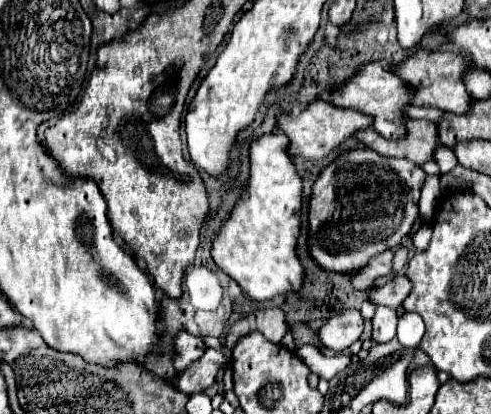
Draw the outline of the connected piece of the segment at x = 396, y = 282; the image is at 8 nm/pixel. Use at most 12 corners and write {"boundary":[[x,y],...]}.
{"boundary":[[406,275],[392,277],[370,301],[398,309],[412,291]]}

